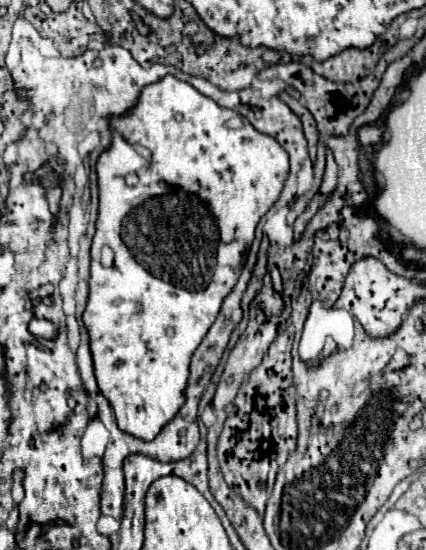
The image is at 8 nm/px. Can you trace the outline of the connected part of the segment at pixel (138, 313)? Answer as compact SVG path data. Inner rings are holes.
M170 74L160 78L154 84L148 84L140 92L134 108L130 108L128 112L124 112L120 116L110 116L110 132L112 132L112 142L100 154L100 158L96 162L100 206L98 206L96 234L94 234L92 250L90 250L90 254L92 254L90 280L88 280L90 294L88 294L88 302L86 302L86 310L84 310L82 320L84 320L84 326L88 328L88 334L90 334L90 352L92 352L92 360L94 360L96 380L116 414L118 428L122 432L128 432L128 434L140 438L140 440L154 440L156 434L162 430L162 426L174 418L180 404L184 404L184 388L186 388L186 380L188 380L188 366L190 366L192 352L198 348L198 344L206 336L208 328L216 320L222 300L234 288L234 284L240 276L240 270L244 266L244 260L246 260L244 256L254 240L254 230L256 230L258 220L270 210L270 206L278 200L278 196L282 192L284 180L288 176L288 154L272 136L254 130L244 118L240 118L240 114L236 110L228 110L228 108L218 106L214 100L206 98L196 88L192 88L190 84L178 80L176 76L170 76ZM232 118L242 120L242 126L234 128L230 124ZM128 174L138 176L136 186L126 184ZM154 196L164 196L162 208L144 208L142 204ZM102 246L110 246L114 252L114 264L110 268L100 266L100 248Z

